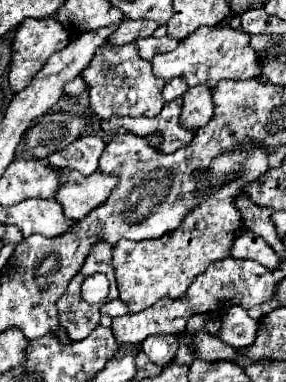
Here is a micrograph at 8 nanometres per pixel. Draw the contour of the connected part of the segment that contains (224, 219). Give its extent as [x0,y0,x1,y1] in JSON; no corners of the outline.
[112,143,268,312]

